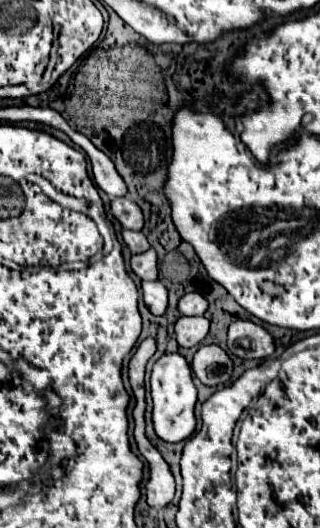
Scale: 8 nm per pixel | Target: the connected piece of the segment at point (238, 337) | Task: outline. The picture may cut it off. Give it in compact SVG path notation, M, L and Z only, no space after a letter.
M235 321L227 333L227 353L239 359L267 359L275 351L273 337L253 321Z

